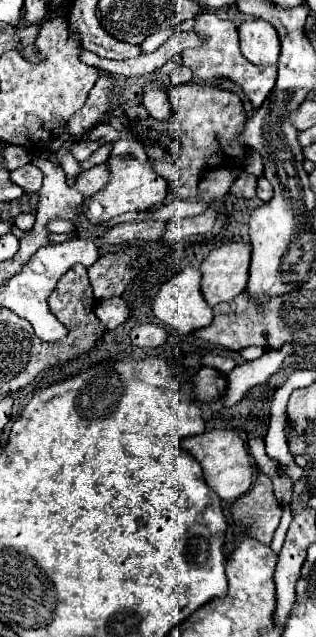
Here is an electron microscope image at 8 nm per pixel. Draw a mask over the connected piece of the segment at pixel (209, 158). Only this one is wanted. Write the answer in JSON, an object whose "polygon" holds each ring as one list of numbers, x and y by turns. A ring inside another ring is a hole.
{"polygon":[[190,82,190,84,182,84,182,86,172,86,172,90,170,90,170,104,172,104,172,118,170,118,170,120,154,120,154,118,146,118,146,120,128,120,126,128,128,128,136,138,140,138,140,142,158,144,158,146,162,146,162,148,168,152,166,158,162,158,162,160,150,158,150,162,152,162,154,172,160,174,160,176,168,182,168,186,172,188,172,192,178,194,178,198,182,198,182,200,192,200,192,198,196,198,196,196,198,196,198,182,202,180,204,172,206,172,208,168,212,168,212,166,214,166,214,168,228,168,228,170,244,170,246,158,248,158,250,150,248,150,248,146,246,146,244,142,238,140,238,136,240,136,240,132,244,132,244,126,246,126,246,120,248,120,248,118,246,118,246,112,244,112,244,104,242,104,242,100,240,100,240,96,238,96,236,92,228,92,228,90,224,90,224,88,206,86,206,84,192,84,192,82]]}

